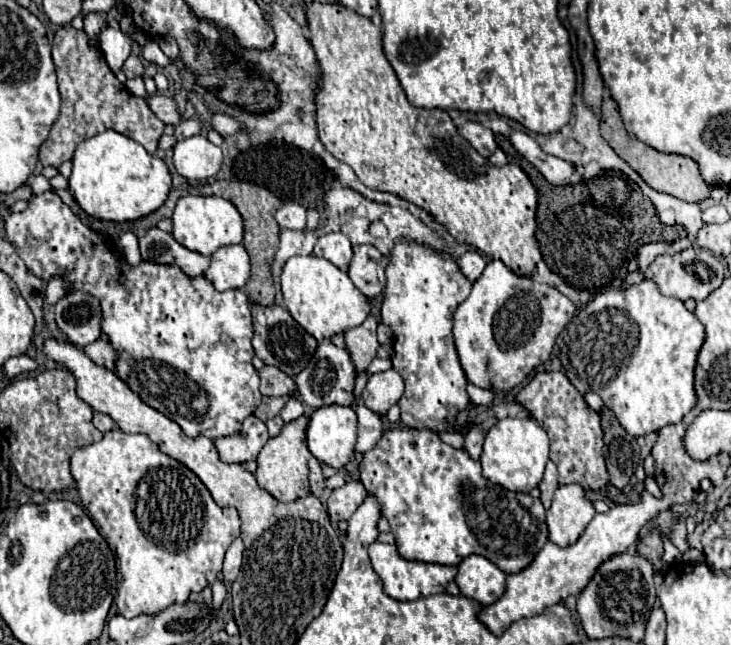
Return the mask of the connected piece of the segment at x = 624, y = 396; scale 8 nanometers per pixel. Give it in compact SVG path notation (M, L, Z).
M643 279L641 283L633 283L625 289L607 289L589 301L567 325L561 339L559 359L567 379L581 395L589 391L597 393L605 407L617 415L621 427L629 435L643 437L669 423L679 423L683 415L697 403L693 389L693 369L703 339L703 325L691 311L685 309L683 301L661 295L659 287L651 279Z

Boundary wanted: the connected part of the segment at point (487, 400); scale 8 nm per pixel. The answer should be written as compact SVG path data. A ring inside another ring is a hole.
M471 383L467 385L467 393L469 393L471 401L477 403L477 405L491 405L491 401L493 401L493 391L475 387L475 385L471 385Z

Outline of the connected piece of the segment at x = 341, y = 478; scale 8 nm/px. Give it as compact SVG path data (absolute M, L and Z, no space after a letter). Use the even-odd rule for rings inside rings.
M343 471L343 472L338 472L334 476L326 478L325 484L329 489L334 490L336 488L342 487L343 485L345 485L347 482L351 480L352 478L349 475L349 473L346 471Z

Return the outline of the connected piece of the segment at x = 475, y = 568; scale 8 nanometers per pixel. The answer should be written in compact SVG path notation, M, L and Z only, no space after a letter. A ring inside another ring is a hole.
M469 555L459 563L455 583L465 597L481 605L491 605L505 593L505 573L481 555Z

